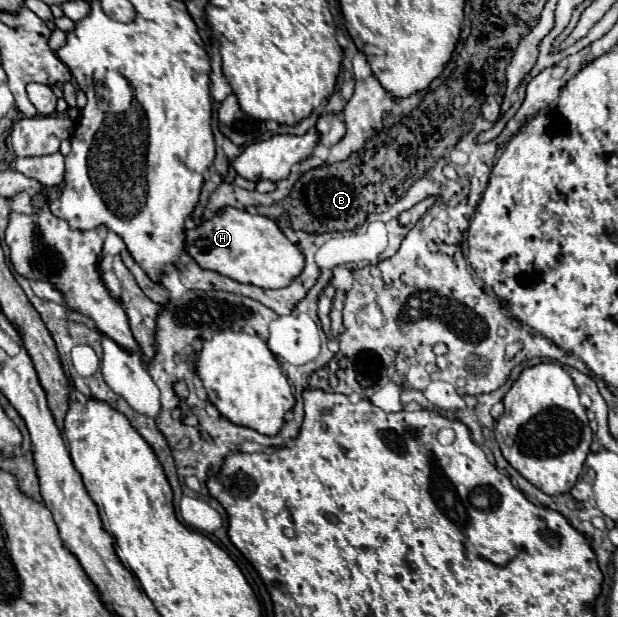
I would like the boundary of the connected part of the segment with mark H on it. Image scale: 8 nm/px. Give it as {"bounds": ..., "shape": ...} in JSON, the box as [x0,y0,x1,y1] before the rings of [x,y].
{"bounds":[185,207,305,289],"shape":[[[223,207],[211,219],[199,223],[185,233],[185,253],[201,267],[217,271],[239,283],[257,285],[263,289],[287,287],[305,265],[297,245],[289,243],[279,227],[263,215],[251,215],[235,207]]]}

